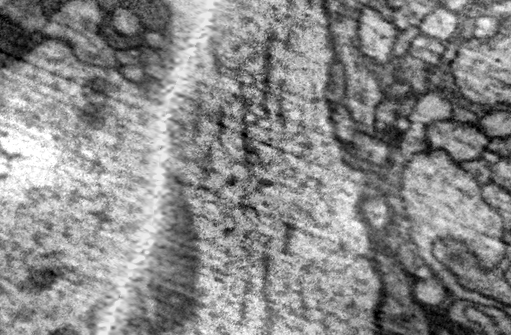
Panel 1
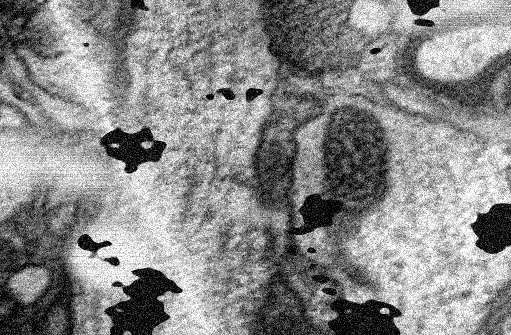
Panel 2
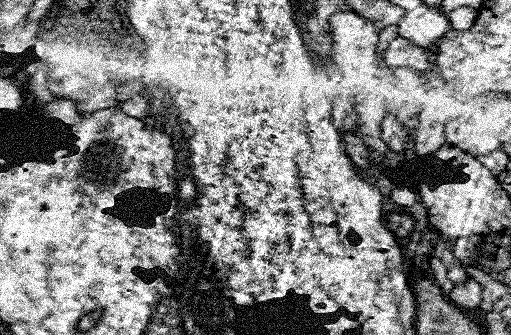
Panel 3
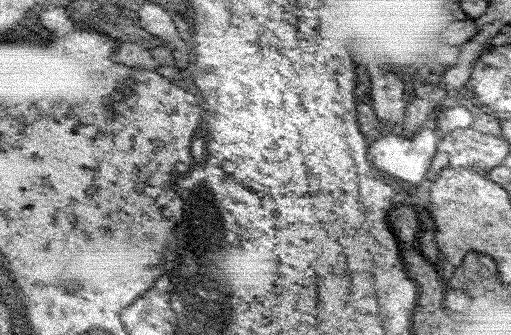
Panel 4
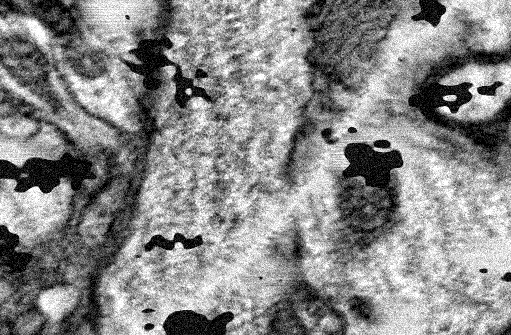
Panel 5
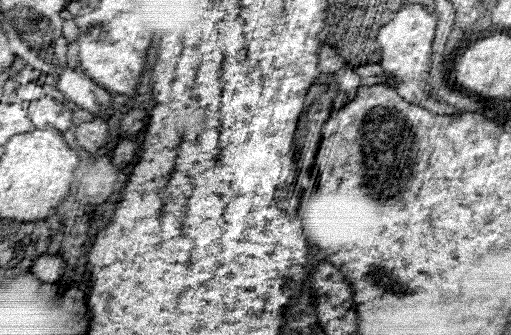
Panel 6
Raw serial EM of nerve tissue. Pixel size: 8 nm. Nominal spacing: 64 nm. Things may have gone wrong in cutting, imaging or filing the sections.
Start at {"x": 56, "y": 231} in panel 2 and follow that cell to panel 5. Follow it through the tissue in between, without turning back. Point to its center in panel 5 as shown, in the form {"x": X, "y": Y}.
{"x": 93, "y": 229}

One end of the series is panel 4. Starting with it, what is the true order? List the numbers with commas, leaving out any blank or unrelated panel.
4, 1, 3, 6, 5, 2

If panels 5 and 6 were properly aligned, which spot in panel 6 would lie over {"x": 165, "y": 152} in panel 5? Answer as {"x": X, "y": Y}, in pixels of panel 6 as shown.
{"x": 168, "y": 125}

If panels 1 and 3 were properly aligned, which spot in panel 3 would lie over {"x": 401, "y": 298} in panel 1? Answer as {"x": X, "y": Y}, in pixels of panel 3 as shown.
{"x": 436, "y": 304}

